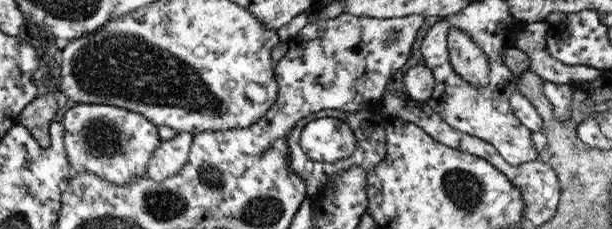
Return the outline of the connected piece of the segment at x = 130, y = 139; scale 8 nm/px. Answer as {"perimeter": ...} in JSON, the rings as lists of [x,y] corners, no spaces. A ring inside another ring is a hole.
{"perimeter":[[[82,103],[69,108],[63,114],[65,136],[63,145],[69,165],[74,174],[93,173],[111,184],[129,184],[146,174],[147,162],[150,161],[154,150],[162,142],[157,126],[153,125],[144,115],[133,113],[125,108],[109,106],[107,103]]]}

